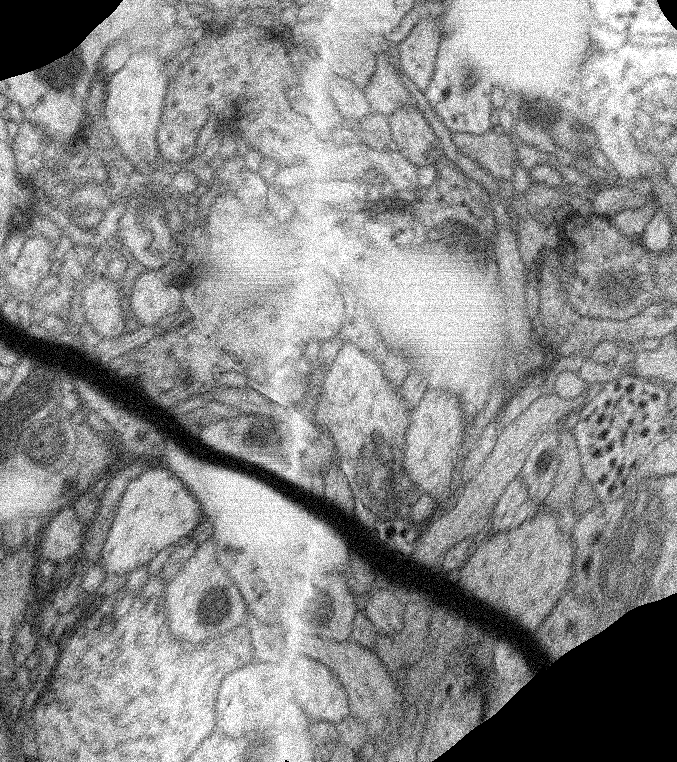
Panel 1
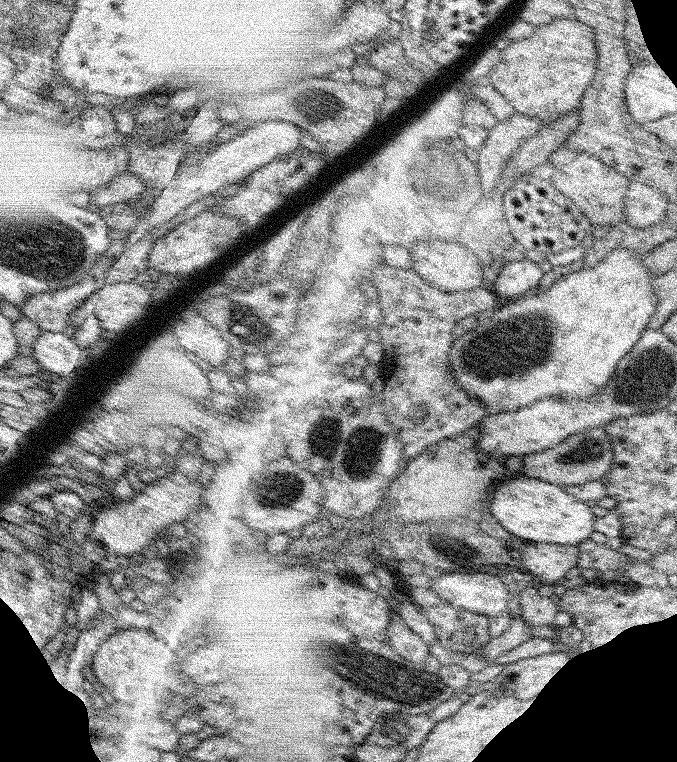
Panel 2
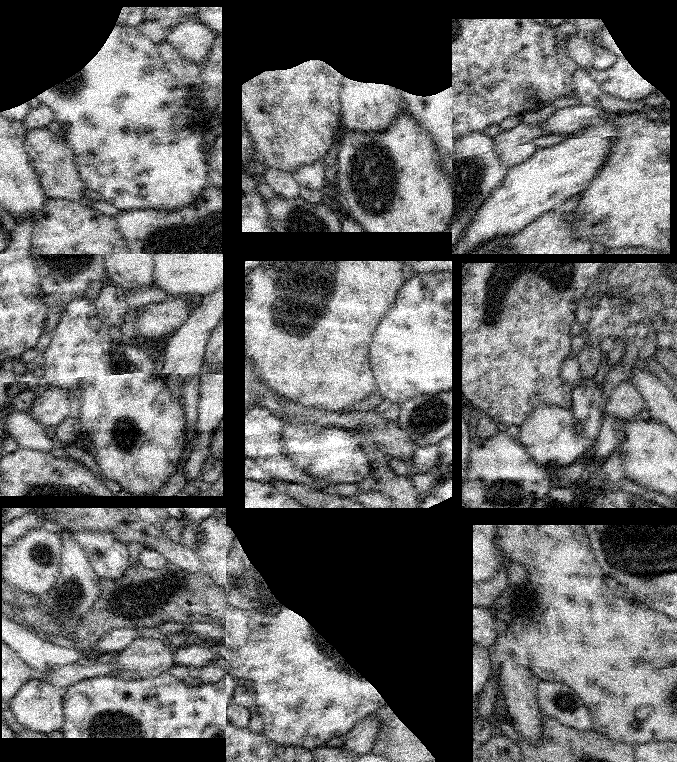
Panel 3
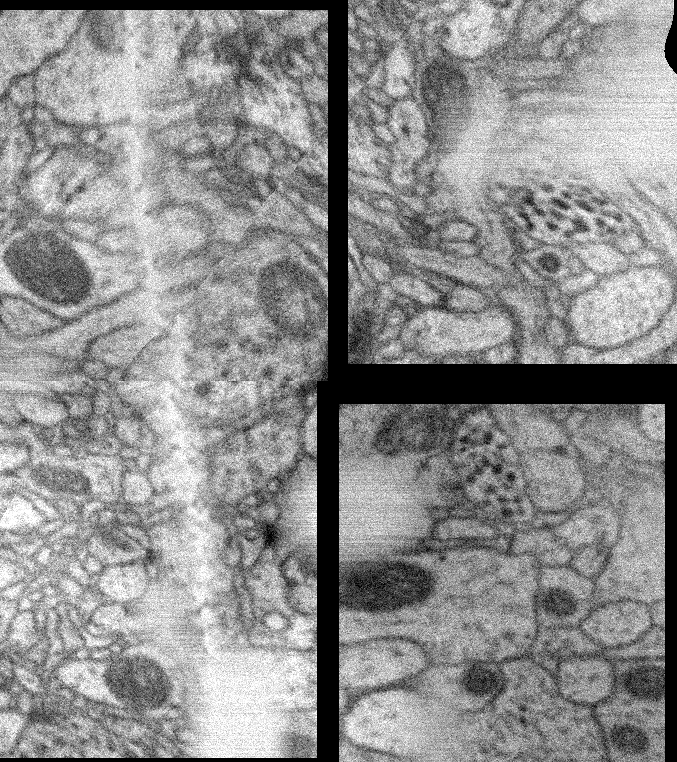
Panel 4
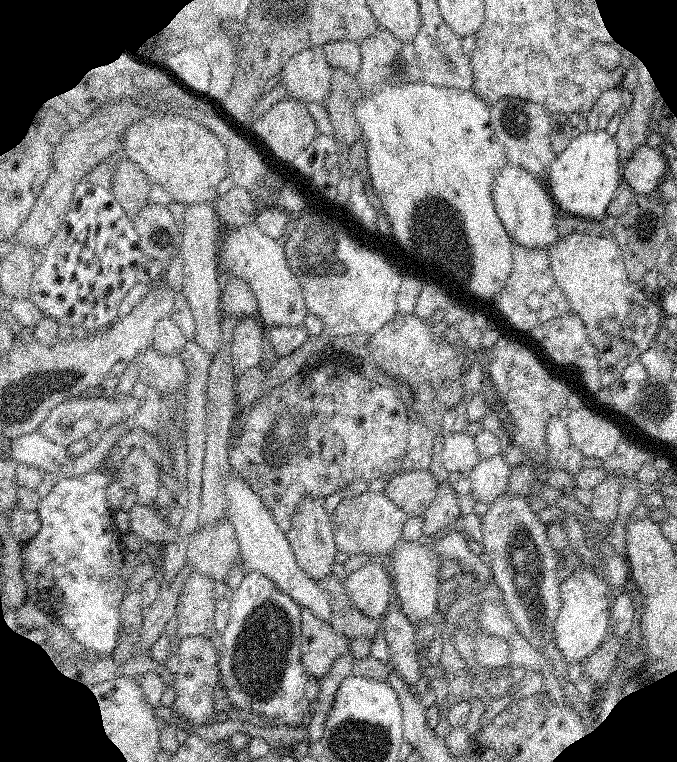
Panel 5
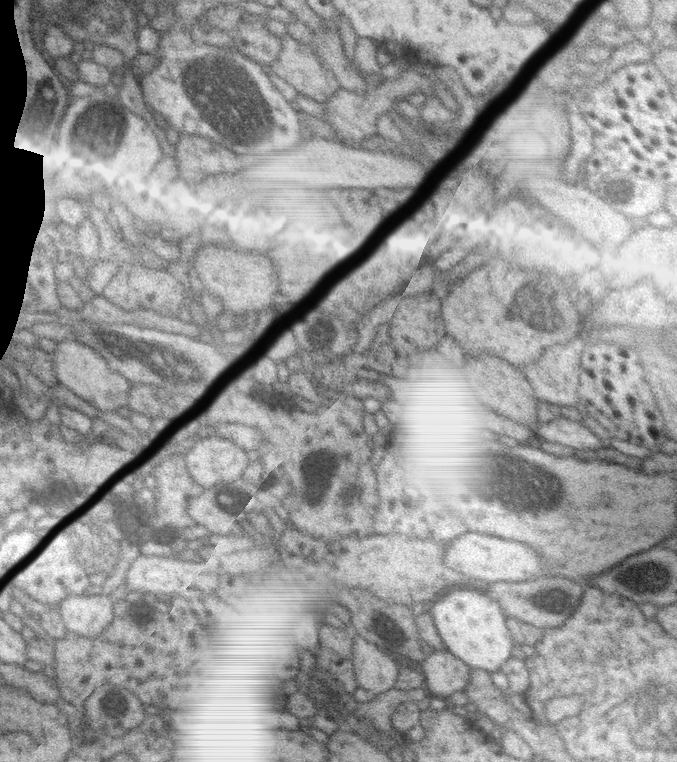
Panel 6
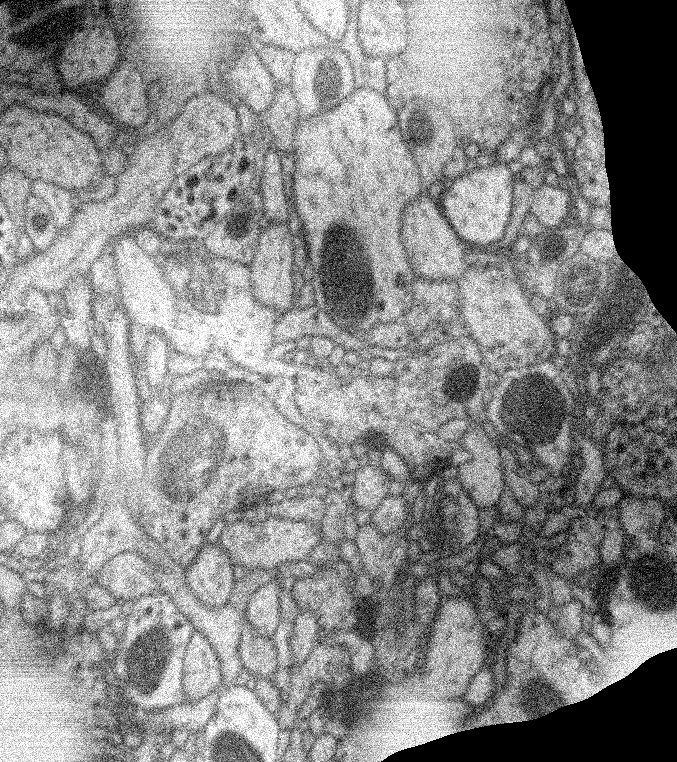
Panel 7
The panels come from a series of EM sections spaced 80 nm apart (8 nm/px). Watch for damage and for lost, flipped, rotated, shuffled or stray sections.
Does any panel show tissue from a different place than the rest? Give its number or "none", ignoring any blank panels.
3

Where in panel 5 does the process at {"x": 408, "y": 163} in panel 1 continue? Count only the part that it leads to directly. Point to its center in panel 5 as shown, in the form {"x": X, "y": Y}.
{"x": 371, "y": 522}

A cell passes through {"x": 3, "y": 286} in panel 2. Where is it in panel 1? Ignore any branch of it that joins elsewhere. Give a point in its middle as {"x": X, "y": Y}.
{"x": 459, "y": 95}

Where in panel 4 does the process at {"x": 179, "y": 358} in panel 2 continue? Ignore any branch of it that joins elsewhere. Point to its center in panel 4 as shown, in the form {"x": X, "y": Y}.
{"x": 137, "y": 489}

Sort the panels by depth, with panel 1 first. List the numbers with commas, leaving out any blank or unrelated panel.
1, 7, 4, 5, 6, 2

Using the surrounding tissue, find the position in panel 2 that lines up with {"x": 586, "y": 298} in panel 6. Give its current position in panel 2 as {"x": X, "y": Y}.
{"x": 472, "y": 151}

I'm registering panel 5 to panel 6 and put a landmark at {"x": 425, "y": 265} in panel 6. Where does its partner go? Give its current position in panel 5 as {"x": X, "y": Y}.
{"x": 343, "y": 370}

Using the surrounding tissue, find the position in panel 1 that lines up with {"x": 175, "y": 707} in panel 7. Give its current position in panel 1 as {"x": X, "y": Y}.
{"x": 443, "y": 22}

